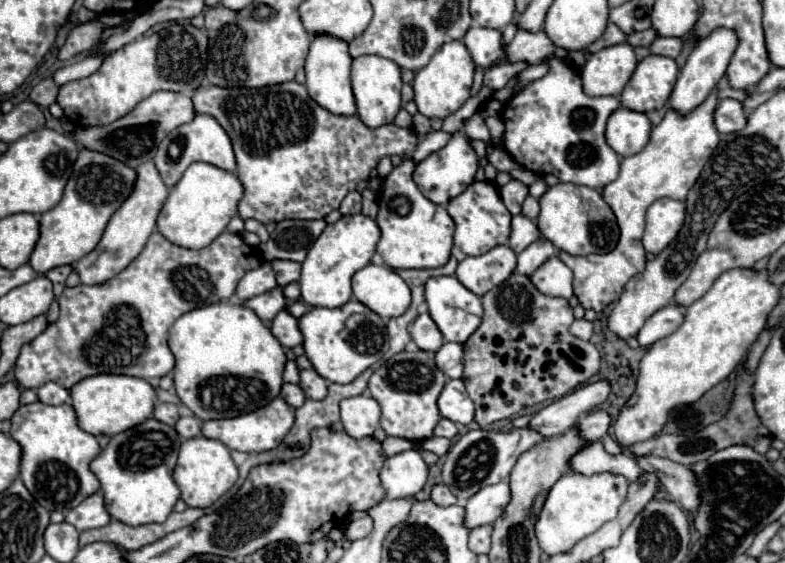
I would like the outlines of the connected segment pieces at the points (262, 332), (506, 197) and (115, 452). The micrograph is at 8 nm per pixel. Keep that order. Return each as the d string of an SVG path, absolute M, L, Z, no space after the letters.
M217 302L183 314L169 330L169 348L175 356L173 382L177 396L203 422L213 418L235 418L253 412L267 406L281 392L281 376L287 360L283 346L257 318L257 314L241 304Z
M511 180L511 182L507 182L505 186L499 188L499 196L505 202L507 210L515 216L515 214L521 212L521 204L523 204L523 200L527 196L527 186L517 182L517 180Z
M149 418L135 428L115 434L101 454L91 462L91 472L101 482L103 502L113 520L127 526L163 522L179 500L179 488L173 482L173 468L179 452L179 434L175 428Z

